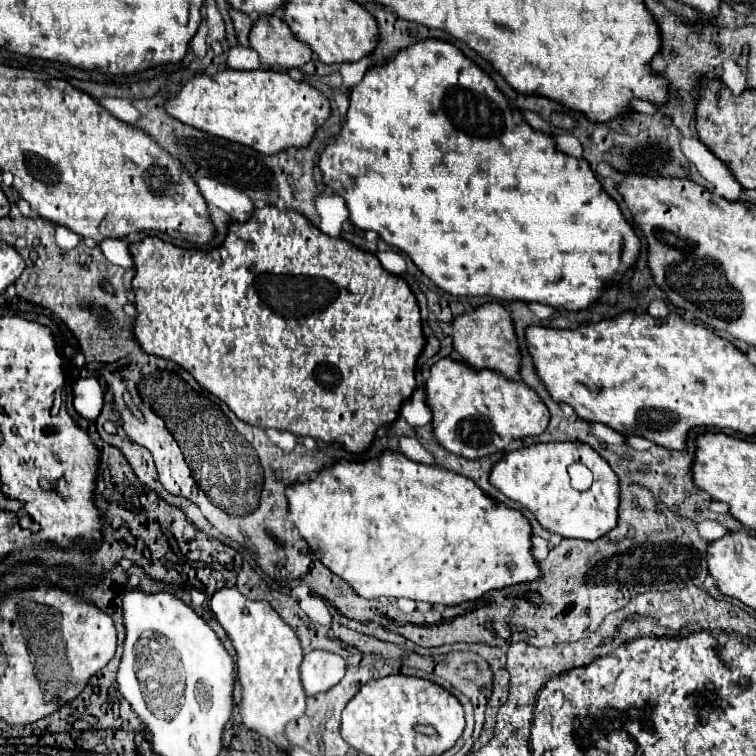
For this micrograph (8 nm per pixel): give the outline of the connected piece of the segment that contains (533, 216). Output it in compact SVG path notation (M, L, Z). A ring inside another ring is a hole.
M425 40L401 50L387 66L369 68L363 80L355 88L351 88L351 106L339 138L321 154L319 168L323 172L323 180L329 188L335 190L335 194L345 200L351 214L349 218L357 228L377 232L391 248L405 252L425 276L429 276L439 288L453 296L493 296L503 300L541 302L573 312L589 308L601 298L605 288L609 288L611 284L619 284L623 274L635 264L639 238L635 236L631 224L623 218L617 202L603 190L601 182L595 178L589 162L557 150L551 134L533 130L523 120L521 110L509 102L509 98L497 88L491 76L483 72L473 60L469 60L469 64L467 60L469 58L449 42Z

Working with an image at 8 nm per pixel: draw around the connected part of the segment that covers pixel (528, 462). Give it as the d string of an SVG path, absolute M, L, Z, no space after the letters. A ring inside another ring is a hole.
M549 442L523 446L505 456L491 470L491 484L515 502L529 508L541 526L563 538L593 542L617 526L619 508L619 478L609 464L583 442ZM573 462L585 464L593 472L589 490L579 492L569 484L567 466Z

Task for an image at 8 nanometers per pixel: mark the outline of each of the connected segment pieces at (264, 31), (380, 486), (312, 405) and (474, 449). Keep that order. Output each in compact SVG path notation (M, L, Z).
M259 16L255 22L249 42L259 54L261 64L281 66L281 70L301 68L313 56L313 50L295 38L291 28L279 16Z
M385 450L377 460L367 460L367 462L339 460L335 466L319 472L317 480L297 482L297 484L289 486L287 488L287 500L289 500L293 524L299 530L299 534L307 540L313 554L333 574L343 578L363 598L381 598L381 596L385 596L385 598L409 598L409 600L415 600L415 602L455 606L455 604L461 604L461 602L467 602L467 600L477 600L489 590L501 590L501 588L507 588L507 586L539 580L539 574L541 574L541 570L539 570L533 554L531 554L531 524L519 510L513 510L505 504L497 504L479 486L475 486L473 480L467 480L465 476L459 476L451 470L443 470L439 466L427 466L427 464L413 462L401 452Z
M275 206L259 208L253 212L249 222L231 222L223 246L209 252L181 250L159 238L145 238L137 244L131 244L129 248L135 260L133 292L139 310L139 316L135 320L135 338L147 354L173 360L185 368L205 390L221 398L239 420L257 428L275 428L293 432L295 436L311 436L315 440L323 440L327 444L341 446L347 452L359 454L373 444L377 428L397 420L403 400L411 398L417 386L415 364L425 346L419 306L415 304L411 288L401 276L389 274L375 254L365 252L343 238L331 238L323 234L299 212L279 210Z
M441 358L427 380L427 404L433 410L433 434L453 454L477 460L497 450L507 450L513 440L539 436L549 424L549 410L525 384L505 378L495 370L471 370L465 362Z

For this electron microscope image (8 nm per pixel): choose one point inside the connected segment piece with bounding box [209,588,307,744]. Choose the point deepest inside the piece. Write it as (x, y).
(268, 652)

